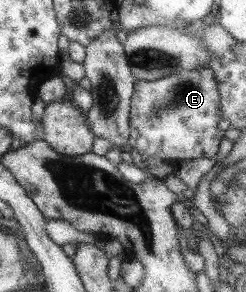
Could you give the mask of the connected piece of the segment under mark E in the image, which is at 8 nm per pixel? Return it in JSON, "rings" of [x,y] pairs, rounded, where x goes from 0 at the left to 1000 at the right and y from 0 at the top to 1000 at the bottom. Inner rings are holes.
{"rings":[[[817,223],[797,236],[732,240],[699,257],[654,264],[626,277],[545,274],[545,315],[533,329],[533,455],[524,455],[524,507],[545,503],[581,538],[646,538],[691,565],[711,565],[740,545],[805,545],[841,538],[890,517],[894,452],[886,449],[890,315],[878,298],[866,233]]]}

